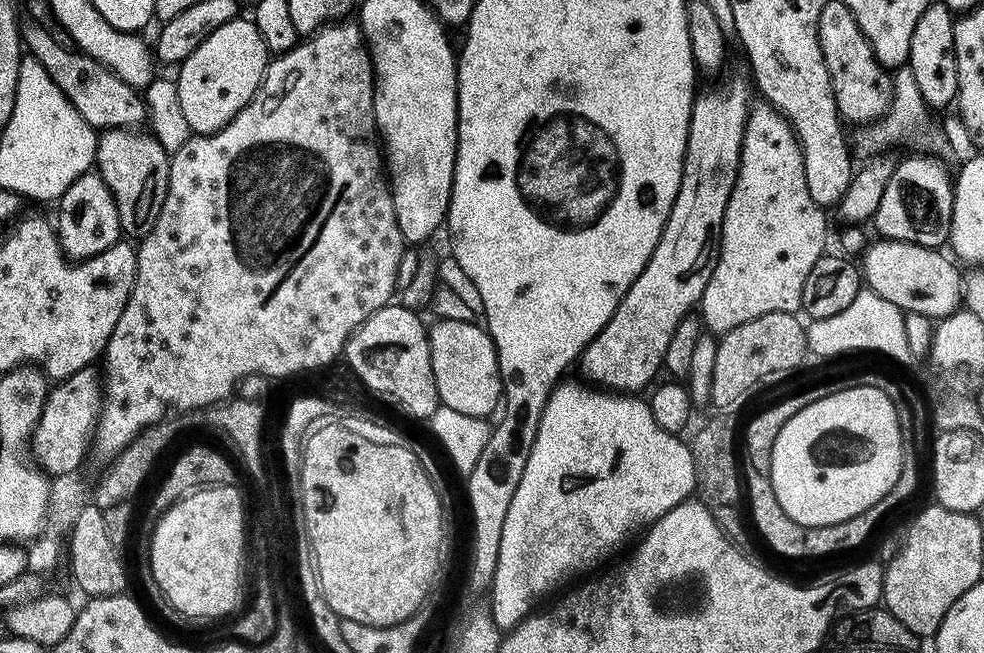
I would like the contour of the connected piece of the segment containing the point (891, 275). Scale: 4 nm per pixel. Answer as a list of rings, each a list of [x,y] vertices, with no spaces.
[[[883,238],[877,239],[877,241],[877,244],[876,241],[869,243],[862,253],[862,261],[864,260],[864,264],[862,263],[862,280],[874,294],[886,298],[886,302],[894,302],[894,306],[898,306],[901,312],[905,314],[913,312],[923,316],[941,318],[951,315],[952,312],[961,307],[960,272],[955,268],[957,265],[947,255],[945,255],[946,257],[943,256],[943,251],[912,245],[910,242],[904,241]]]

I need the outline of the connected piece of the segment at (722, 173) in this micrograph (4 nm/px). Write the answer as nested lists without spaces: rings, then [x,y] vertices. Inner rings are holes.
[[[740,76],[730,77],[726,86],[718,92],[714,88],[706,92],[701,91],[693,100],[678,198],[674,198],[670,218],[666,218],[666,226],[658,238],[658,246],[654,246],[654,254],[650,254],[650,262],[646,262],[642,274],[634,278],[622,302],[618,302],[618,310],[614,310],[610,322],[606,322],[604,329],[580,353],[578,368],[580,364],[585,381],[604,390],[621,394],[640,394],[643,393],[643,388],[659,374],[660,367],[665,367],[664,355],[667,354],[668,347],[671,346],[672,339],[680,328],[680,323],[687,318],[688,311],[691,308],[693,311],[699,305],[720,257],[722,222],[726,214],[726,206],[730,202],[730,194],[738,178],[740,151],[749,123],[749,106],[750,92]]]

